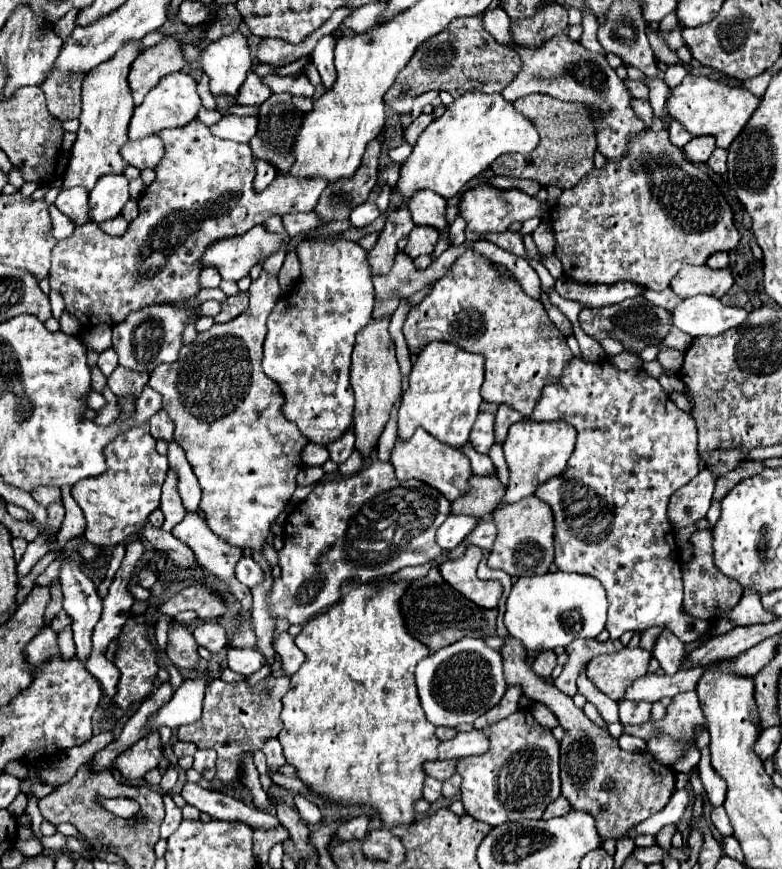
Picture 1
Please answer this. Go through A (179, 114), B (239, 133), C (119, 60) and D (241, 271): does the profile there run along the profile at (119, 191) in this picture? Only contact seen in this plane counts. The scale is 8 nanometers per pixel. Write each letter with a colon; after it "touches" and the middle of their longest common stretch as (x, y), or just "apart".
A: apart
B: apart
C: touches (104, 175)
D: apart

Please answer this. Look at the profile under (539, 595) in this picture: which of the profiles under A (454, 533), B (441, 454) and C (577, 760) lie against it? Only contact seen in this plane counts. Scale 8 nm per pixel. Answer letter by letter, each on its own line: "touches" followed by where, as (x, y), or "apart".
A: apart
B: apart
C: touches (518, 640)

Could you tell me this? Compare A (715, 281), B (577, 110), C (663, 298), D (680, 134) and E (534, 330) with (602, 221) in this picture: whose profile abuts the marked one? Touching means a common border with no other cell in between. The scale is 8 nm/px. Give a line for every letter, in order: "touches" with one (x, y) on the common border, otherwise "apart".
A: touches (682, 267)
B: touches (578, 181)
C: touches (656, 290)
D: touches (670, 139)
E: apart

